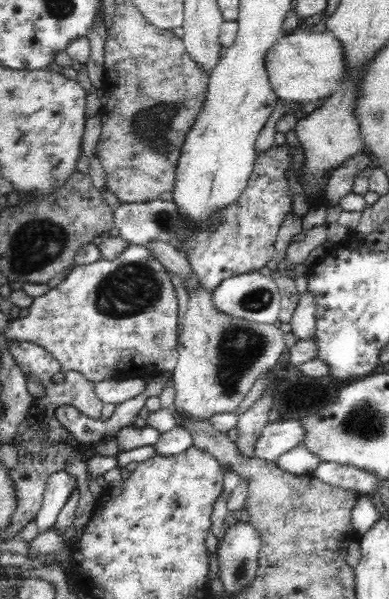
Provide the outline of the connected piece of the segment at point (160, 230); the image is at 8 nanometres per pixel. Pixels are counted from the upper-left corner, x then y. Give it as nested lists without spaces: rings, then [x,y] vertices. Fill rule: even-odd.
[[[272,149],[266,155],[256,157],[250,181],[238,201],[214,213],[206,221],[185,221],[173,201],[159,198],[142,203],[122,203],[112,210],[113,227],[128,244],[144,245],[152,239],[164,240],[181,251],[188,259],[201,289],[213,290],[220,281],[244,273],[256,272],[272,257],[276,257],[274,239],[284,215],[290,209],[290,189],[286,183],[286,171],[290,165],[290,153],[284,149]]]

